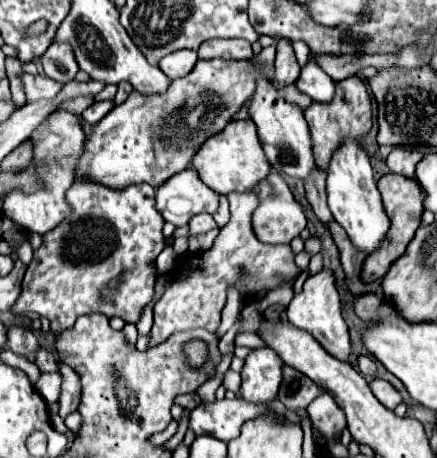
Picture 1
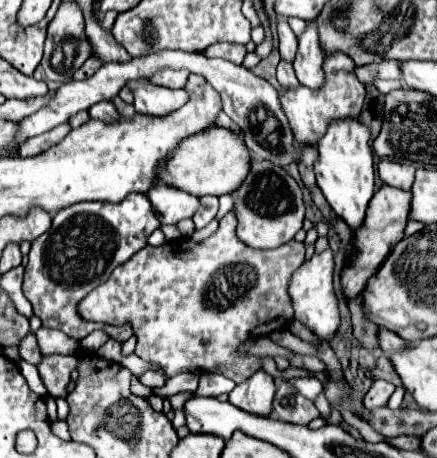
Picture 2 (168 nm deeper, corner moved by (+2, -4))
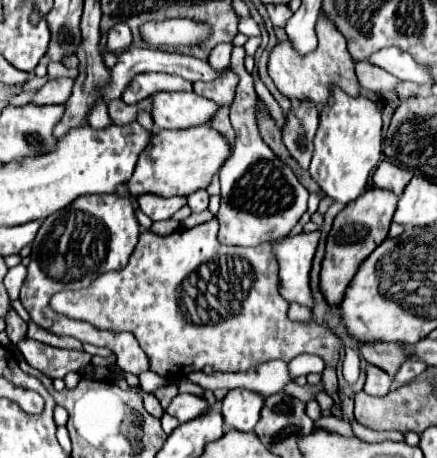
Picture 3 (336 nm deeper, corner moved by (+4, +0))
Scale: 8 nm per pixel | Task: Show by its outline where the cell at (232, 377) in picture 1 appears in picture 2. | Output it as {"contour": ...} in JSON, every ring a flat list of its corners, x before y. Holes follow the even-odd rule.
{"contour":[[206,374,206,376,200,376,200,386,195,394,203,397,218,397,229,394,234,386,236,382,222,374]]}

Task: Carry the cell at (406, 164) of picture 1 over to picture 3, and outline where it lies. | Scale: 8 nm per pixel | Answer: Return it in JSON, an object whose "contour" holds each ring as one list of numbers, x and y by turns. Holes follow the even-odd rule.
{"contour":[[382,160,380,166,376,168,374,176,372,176,372,182,374,182,376,188,390,190,390,192,394,192,396,196,400,196,412,176,414,176,414,172,404,170,404,168,396,166,396,164,388,162,388,160]]}

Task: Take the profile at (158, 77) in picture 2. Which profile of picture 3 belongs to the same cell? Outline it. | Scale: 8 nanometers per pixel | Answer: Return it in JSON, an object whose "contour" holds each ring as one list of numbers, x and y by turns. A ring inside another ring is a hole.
{"contour":[[138,74,130,84,126,86,126,92,122,94,122,100,126,104,136,104,154,92,162,90,192,90,192,84,186,82,180,76,172,74]]}

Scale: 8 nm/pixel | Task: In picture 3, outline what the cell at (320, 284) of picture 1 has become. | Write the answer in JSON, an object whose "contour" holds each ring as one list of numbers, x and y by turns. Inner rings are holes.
{"contour":[[300,232,272,242,272,252,278,260,280,294,288,302,298,302,312,308,310,292,310,268,320,240,320,232]]}

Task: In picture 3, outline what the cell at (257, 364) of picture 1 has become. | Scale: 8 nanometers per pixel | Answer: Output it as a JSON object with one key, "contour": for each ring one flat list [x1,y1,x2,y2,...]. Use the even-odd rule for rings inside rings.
{"contour":[[234,388,230,390,224,400,220,402,220,412,224,416,224,424,232,430,240,432,250,432,254,430,258,418,260,418,260,408,264,406,264,398,256,392,244,390,244,388]]}

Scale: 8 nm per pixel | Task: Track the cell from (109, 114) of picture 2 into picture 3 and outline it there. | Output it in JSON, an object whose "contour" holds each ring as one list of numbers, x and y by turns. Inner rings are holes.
{"contour":[[144,98,142,102,134,104,134,106,124,104,122,100,110,100,108,102,108,114,114,120,114,124,120,124,120,126,134,122,138,112,142,112,142,110,150,112,150,108,152,108,152,98]]}

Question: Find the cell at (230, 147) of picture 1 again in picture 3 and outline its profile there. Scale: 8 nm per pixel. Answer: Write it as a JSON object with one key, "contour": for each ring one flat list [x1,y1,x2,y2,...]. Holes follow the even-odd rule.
{"contour":[[208,124,184,130,156,130,154,140,150,140,150,148,142,152,134,168,134,176,124,186,132,196,140,194,156,194,162,198,178,194,188,196,198,188,206,188,228,156,230,146,226,138]]}

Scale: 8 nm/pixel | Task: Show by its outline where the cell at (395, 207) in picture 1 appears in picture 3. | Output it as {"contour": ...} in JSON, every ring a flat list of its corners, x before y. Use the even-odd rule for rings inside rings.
{"contour":[[366,190,354,204,346,206,334,220,332,230,328,232,326,238,326,248,324,248,324,260,322,260,322,270,320,270,320,292,324,294,326,302,330,306,338,306,344,298,344,290,358,272,358,266,370,256,370,252,382,244,388,236,388,228,396,210,398,198,388,192,388,190]]}

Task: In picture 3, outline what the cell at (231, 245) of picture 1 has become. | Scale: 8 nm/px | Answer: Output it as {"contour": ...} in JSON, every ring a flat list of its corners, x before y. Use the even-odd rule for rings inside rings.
{"contour":[[212,218,210,222,206,224,200,224,200,226,194,226,194,228,178,228,174,230,172,234,166,234,166,236,158,236,158,234,152,234,152,232,142,232,140,234,140,240,138,240,138,246,132,253,127,266,121,271,110,271,101,274,84,290,62,290,62,292,56,292,52,298,50,298,50,308,54,308,54,312,58,314,64,314,68,318,74,318,74,320,84,320,84,322,90,322,92,326,96,326,98,330,112,330,112,332,132,332,140,344,140,348,146,352,148,360,150,360,150,370,156,372,158,376,168,376,170,372,176,372,176,374,188,374,188,372,196,372,196,370,202,370,206,364,208,366,214,366,214,370,218,372,246,372,250,368,256,368,258,364,264,364,264,362,270,362,270,360,284,360,284,362,290,362,294,356,298,354,316,354,324,360,326,368,336,368,338,366,338,352,342,348,338,336,316,324,316,322,292,322,288,318,288,302,280,296,278,292,278,262,272,254,272,248,270,244,260,244,256,248,242,248,242,246,224,246,216,240,216,234,218,234,218,222]]}

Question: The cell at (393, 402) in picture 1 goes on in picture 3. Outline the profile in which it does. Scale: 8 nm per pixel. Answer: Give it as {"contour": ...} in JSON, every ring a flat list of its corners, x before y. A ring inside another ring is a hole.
{"contour":[[368,364,366,366,366,384,364,384,364,392,370,396,386,396,390,392,390,384,392,378,378,366]]}

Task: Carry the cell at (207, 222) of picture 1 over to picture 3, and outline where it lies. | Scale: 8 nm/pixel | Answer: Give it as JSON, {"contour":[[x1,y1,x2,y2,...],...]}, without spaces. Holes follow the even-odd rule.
{"contour":[[206,190,192,192,190,196,186,196,186,200,188,200,188,206,192,208,192,212,202,212,208,208,208,192]]}

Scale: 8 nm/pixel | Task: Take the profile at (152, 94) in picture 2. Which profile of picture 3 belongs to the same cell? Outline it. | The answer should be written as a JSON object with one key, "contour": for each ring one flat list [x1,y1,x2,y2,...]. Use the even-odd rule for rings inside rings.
{"contour":[[194,92,154,94,152,118,158,128,192,128,208,124,218,112,218,104]]}

